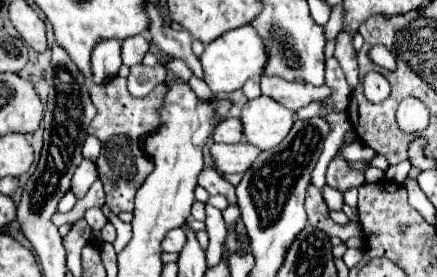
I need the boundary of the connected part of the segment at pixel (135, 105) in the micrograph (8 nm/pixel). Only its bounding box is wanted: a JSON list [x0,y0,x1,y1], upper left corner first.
[88,77,168,213]

